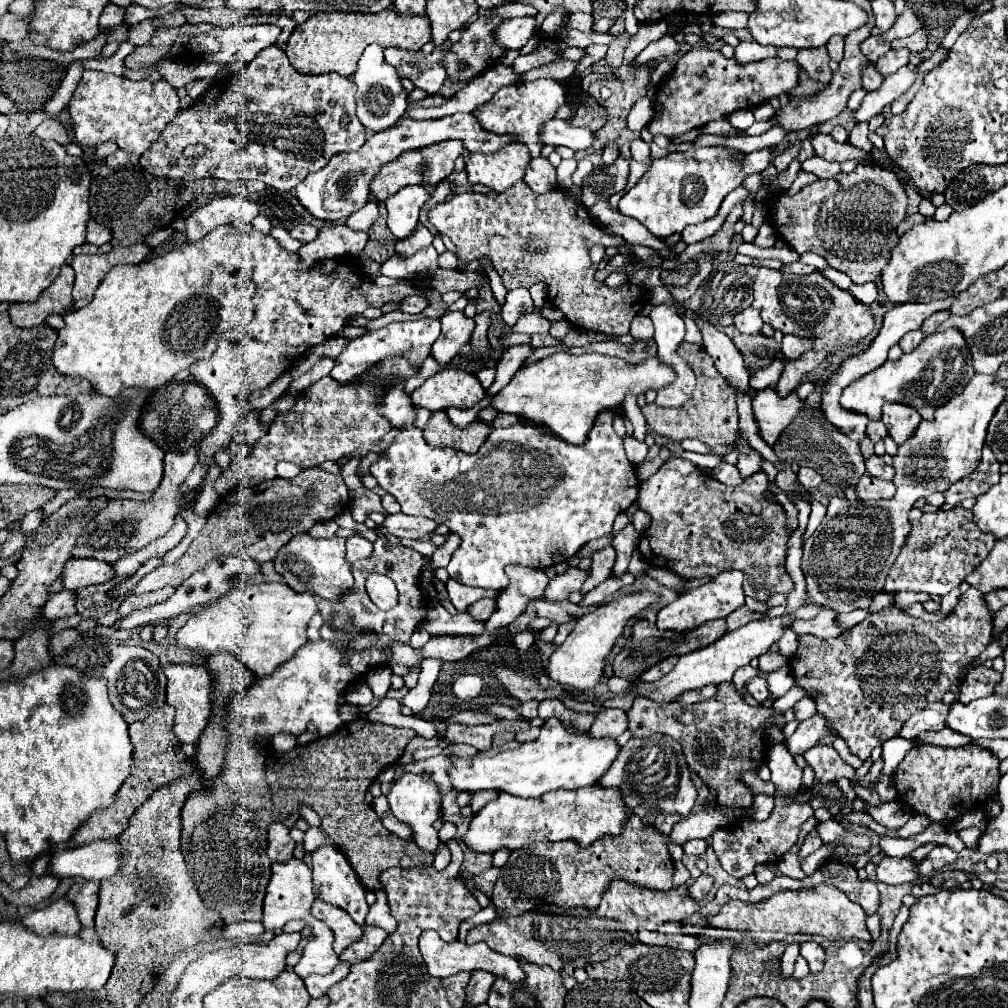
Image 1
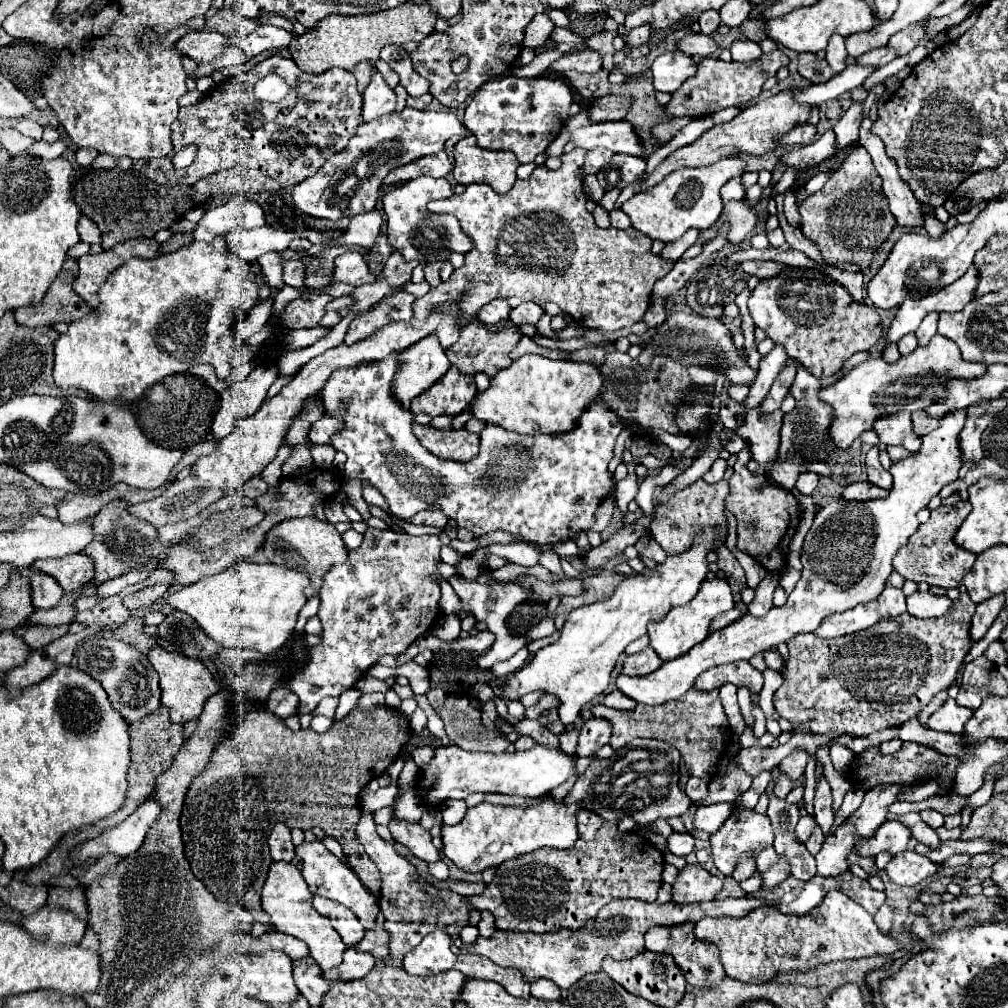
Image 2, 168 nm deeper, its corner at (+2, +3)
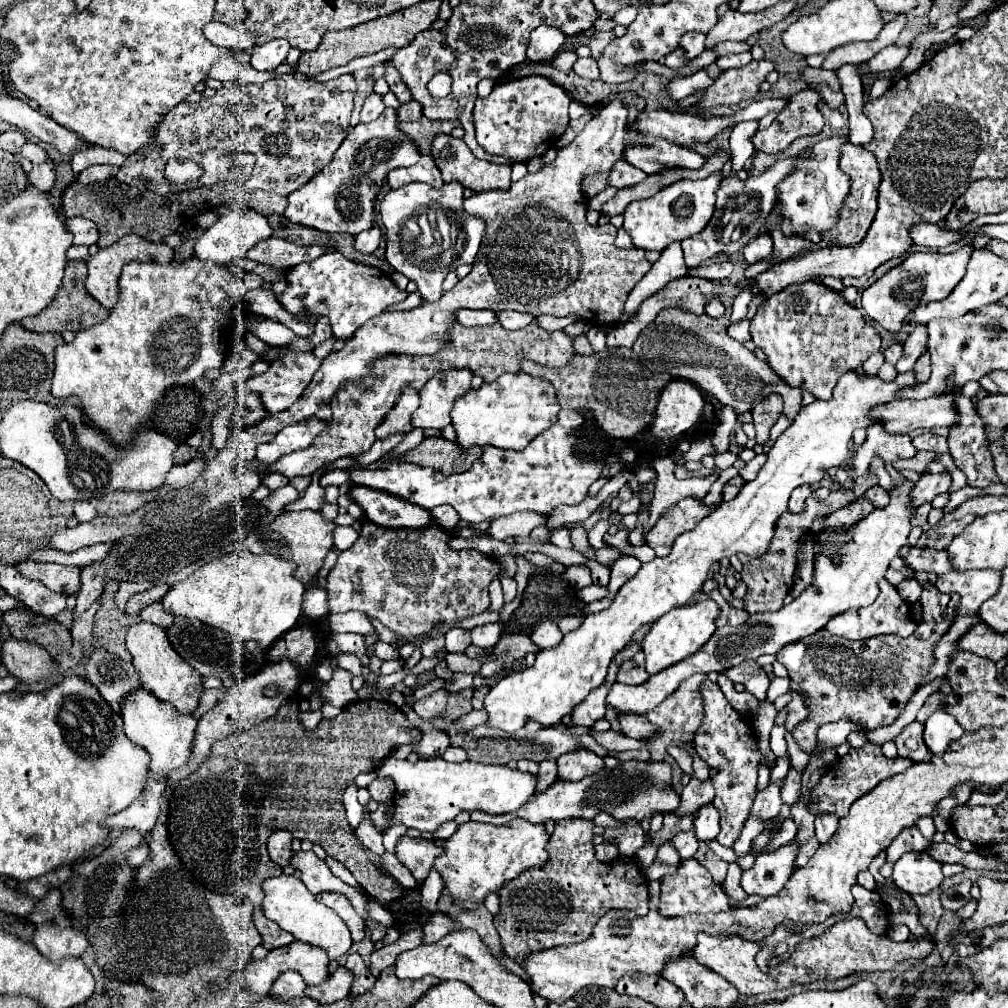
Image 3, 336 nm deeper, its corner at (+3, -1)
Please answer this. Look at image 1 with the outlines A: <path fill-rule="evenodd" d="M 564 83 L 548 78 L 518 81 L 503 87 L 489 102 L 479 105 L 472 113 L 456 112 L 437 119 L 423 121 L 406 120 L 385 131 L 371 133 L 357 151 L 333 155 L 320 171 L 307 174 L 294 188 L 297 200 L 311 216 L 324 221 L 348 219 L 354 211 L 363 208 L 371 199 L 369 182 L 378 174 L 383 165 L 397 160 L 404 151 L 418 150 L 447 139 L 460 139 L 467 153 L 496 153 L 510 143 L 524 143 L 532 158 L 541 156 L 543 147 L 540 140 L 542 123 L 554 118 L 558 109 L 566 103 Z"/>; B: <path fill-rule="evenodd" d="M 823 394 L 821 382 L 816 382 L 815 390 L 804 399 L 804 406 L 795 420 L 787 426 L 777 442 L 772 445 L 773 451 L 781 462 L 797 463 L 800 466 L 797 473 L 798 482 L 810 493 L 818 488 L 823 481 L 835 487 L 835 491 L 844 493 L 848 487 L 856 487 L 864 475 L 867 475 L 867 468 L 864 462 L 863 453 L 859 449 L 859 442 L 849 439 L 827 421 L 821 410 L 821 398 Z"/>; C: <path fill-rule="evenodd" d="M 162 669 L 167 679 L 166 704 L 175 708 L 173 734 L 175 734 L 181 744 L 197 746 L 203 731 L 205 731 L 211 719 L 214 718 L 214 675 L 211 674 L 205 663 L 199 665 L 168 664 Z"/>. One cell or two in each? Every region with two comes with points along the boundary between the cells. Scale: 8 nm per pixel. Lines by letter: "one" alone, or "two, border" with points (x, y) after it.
A: two, border (472, 112), (479, 125), (484, 129), (496, 133), (510, 134), (518, 141)
B: two, border (800, 466), (806, 465), (814, 468), (824, 480)
C: one

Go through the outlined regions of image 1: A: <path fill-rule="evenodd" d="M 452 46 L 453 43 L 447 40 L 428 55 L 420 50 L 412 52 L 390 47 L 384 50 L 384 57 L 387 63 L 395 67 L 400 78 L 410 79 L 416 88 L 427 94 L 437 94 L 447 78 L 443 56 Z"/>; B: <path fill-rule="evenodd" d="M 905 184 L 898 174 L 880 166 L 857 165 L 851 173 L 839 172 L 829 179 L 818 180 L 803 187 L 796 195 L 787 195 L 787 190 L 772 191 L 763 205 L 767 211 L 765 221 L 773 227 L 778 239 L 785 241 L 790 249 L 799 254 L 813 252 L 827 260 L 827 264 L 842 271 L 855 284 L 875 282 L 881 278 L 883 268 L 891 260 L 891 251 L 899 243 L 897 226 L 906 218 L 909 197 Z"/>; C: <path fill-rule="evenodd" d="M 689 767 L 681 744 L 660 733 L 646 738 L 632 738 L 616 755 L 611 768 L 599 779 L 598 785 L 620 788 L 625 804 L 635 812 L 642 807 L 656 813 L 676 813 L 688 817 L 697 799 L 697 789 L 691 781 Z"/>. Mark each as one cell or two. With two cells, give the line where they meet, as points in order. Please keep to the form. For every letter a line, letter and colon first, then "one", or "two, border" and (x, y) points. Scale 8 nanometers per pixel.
A: one
B: one
C: one

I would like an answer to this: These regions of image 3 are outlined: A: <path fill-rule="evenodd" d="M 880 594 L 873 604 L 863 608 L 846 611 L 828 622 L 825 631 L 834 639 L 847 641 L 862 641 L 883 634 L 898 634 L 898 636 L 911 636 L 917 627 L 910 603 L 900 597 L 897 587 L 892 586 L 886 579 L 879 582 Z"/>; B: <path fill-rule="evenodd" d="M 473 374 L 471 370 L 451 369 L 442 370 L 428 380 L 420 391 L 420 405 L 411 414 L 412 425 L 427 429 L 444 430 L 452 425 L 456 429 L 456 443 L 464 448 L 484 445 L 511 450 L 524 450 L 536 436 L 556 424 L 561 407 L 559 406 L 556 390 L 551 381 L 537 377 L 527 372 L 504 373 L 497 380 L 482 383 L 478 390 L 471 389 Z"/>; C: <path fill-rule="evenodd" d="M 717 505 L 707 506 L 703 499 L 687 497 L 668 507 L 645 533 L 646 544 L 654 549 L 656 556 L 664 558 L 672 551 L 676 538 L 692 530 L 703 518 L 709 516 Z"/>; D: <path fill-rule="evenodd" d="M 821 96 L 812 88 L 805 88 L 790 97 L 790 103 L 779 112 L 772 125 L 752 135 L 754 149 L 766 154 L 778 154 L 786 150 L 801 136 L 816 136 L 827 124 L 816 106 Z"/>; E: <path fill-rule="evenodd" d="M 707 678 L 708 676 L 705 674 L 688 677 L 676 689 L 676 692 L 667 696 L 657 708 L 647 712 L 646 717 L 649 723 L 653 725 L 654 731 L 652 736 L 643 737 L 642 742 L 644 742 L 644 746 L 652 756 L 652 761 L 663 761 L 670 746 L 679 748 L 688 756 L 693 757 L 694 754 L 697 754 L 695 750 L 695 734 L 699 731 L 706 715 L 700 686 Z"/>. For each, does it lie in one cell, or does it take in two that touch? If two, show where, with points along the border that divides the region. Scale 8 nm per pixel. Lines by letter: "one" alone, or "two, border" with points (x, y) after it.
A: one
B: two, border (470, 388), (453, 403), (450, 413), (451, 424)
C: one
D: one
E: one

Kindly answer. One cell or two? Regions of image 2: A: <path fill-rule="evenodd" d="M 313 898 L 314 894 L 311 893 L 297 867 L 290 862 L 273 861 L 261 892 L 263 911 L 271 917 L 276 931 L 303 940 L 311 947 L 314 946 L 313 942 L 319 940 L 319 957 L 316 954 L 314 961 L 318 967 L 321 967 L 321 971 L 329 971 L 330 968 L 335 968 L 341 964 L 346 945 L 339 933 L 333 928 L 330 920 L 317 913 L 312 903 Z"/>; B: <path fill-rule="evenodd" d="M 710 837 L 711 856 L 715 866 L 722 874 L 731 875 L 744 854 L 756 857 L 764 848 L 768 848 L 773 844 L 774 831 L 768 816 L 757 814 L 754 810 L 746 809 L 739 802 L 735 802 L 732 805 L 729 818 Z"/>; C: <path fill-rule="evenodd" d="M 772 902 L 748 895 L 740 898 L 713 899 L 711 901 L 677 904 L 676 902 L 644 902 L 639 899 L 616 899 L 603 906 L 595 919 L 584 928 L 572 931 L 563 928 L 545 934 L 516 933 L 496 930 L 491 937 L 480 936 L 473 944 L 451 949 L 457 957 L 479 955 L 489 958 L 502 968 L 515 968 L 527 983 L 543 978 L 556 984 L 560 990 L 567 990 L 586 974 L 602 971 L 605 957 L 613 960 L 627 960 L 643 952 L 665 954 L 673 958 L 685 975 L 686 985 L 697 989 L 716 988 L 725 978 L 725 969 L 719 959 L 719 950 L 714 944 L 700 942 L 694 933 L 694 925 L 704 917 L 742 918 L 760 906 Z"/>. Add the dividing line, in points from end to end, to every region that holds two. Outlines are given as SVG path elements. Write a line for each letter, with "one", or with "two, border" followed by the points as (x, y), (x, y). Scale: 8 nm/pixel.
A: one
B: one
C: two, border (693, 925), (684, 922), (670, 926), (651, 926), (643, 937), (646, 950)

